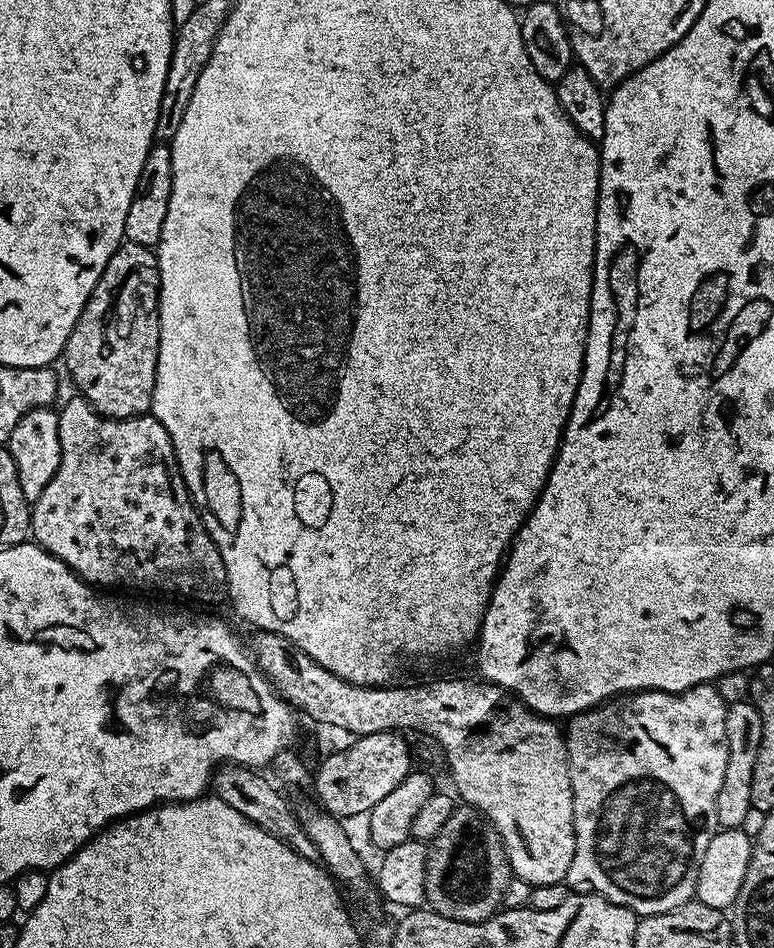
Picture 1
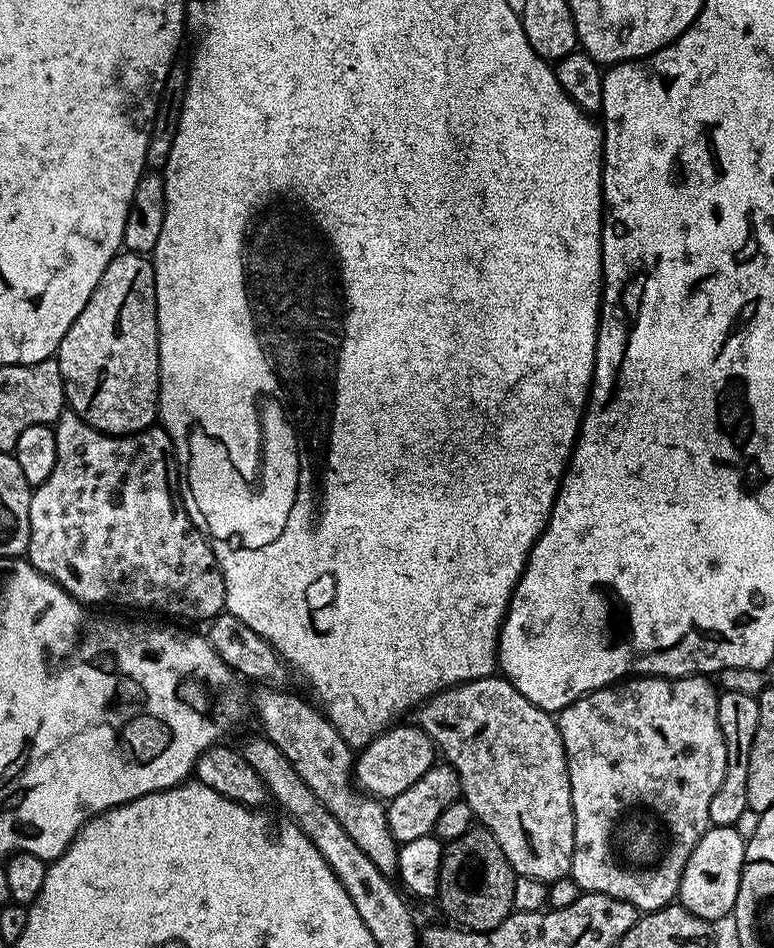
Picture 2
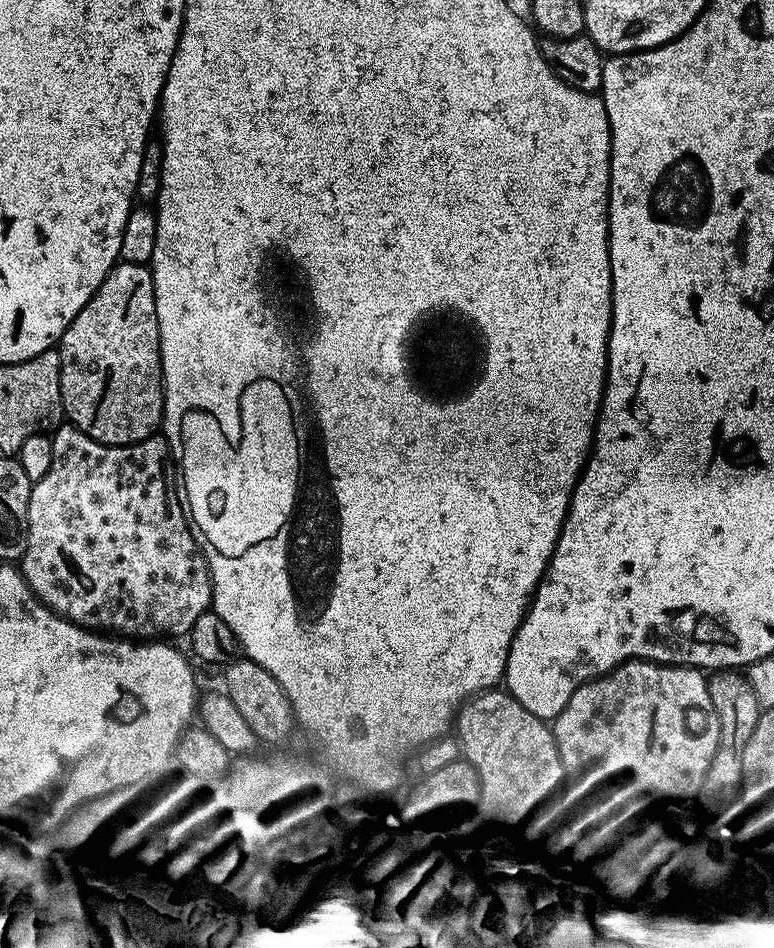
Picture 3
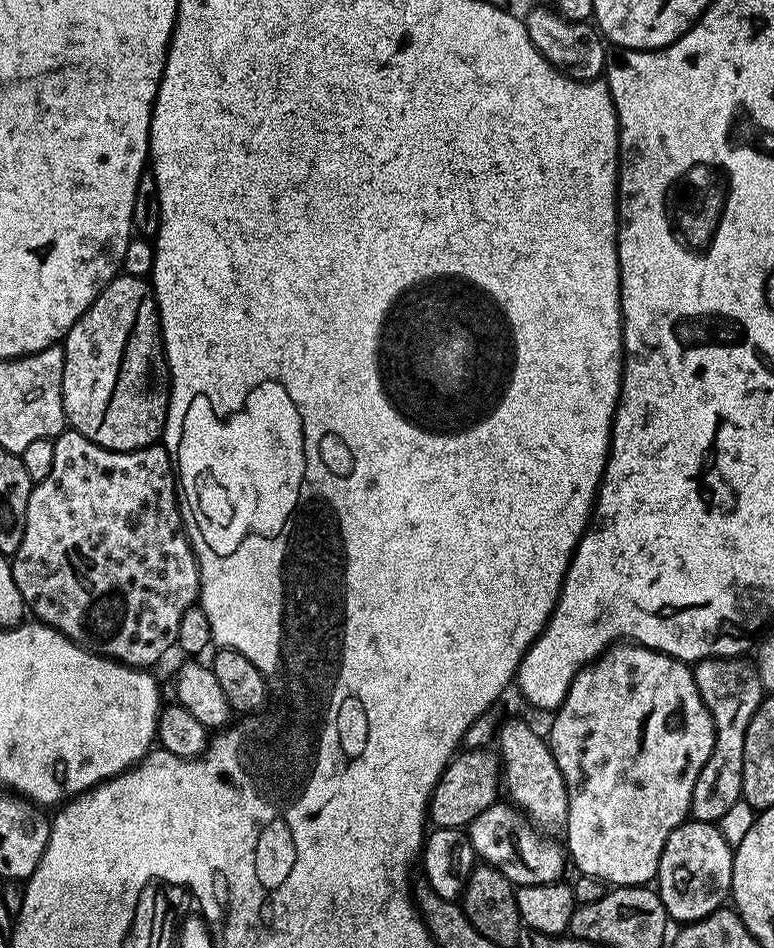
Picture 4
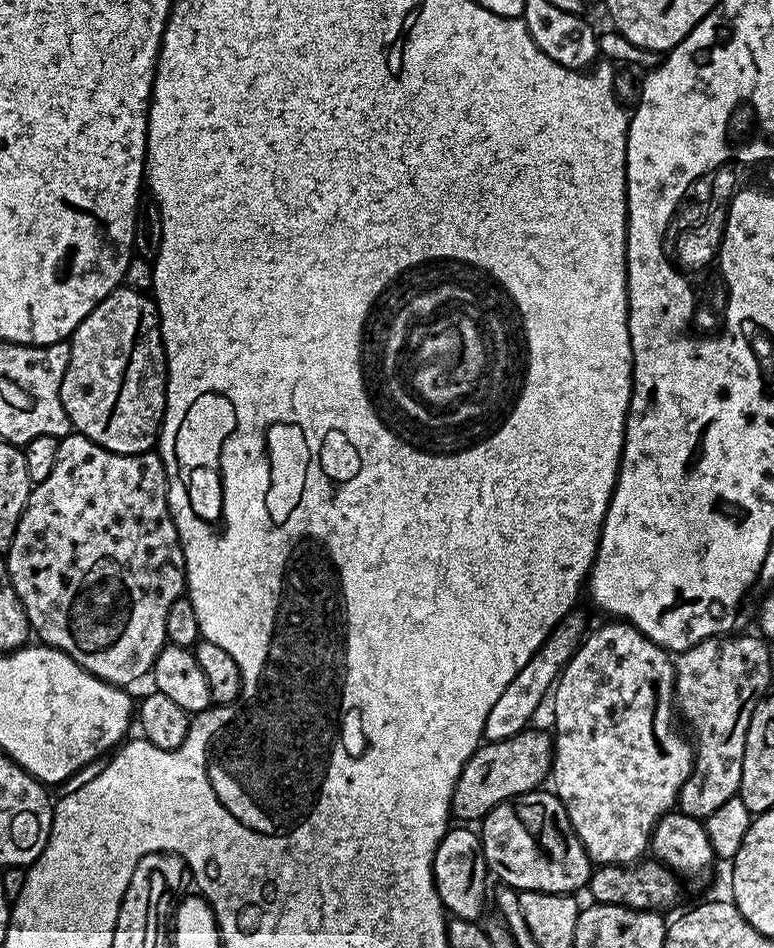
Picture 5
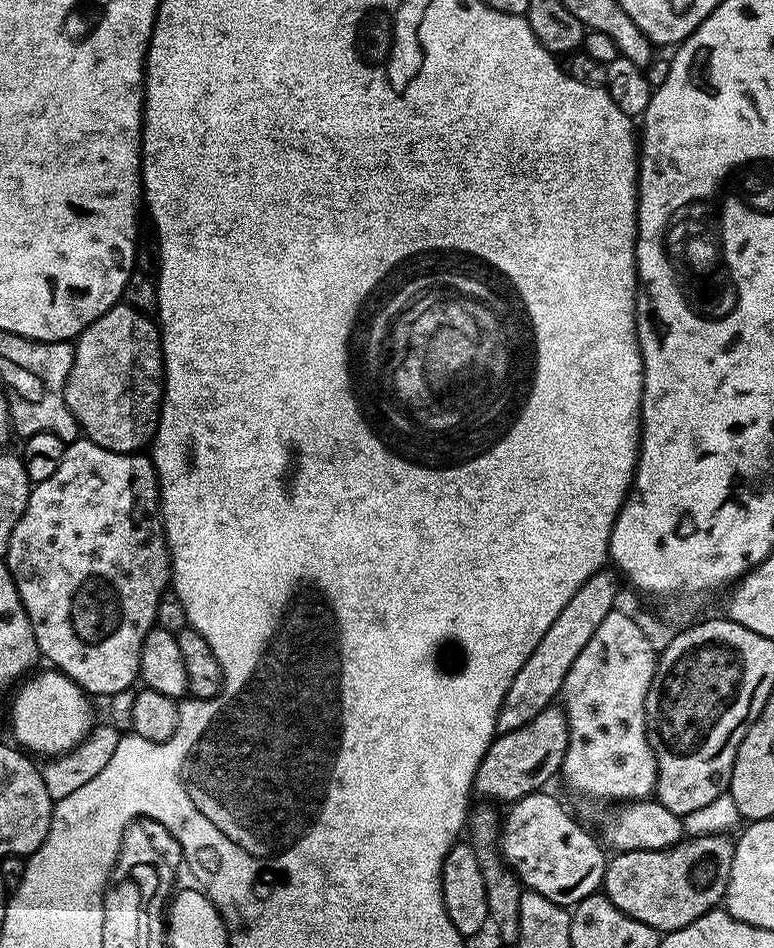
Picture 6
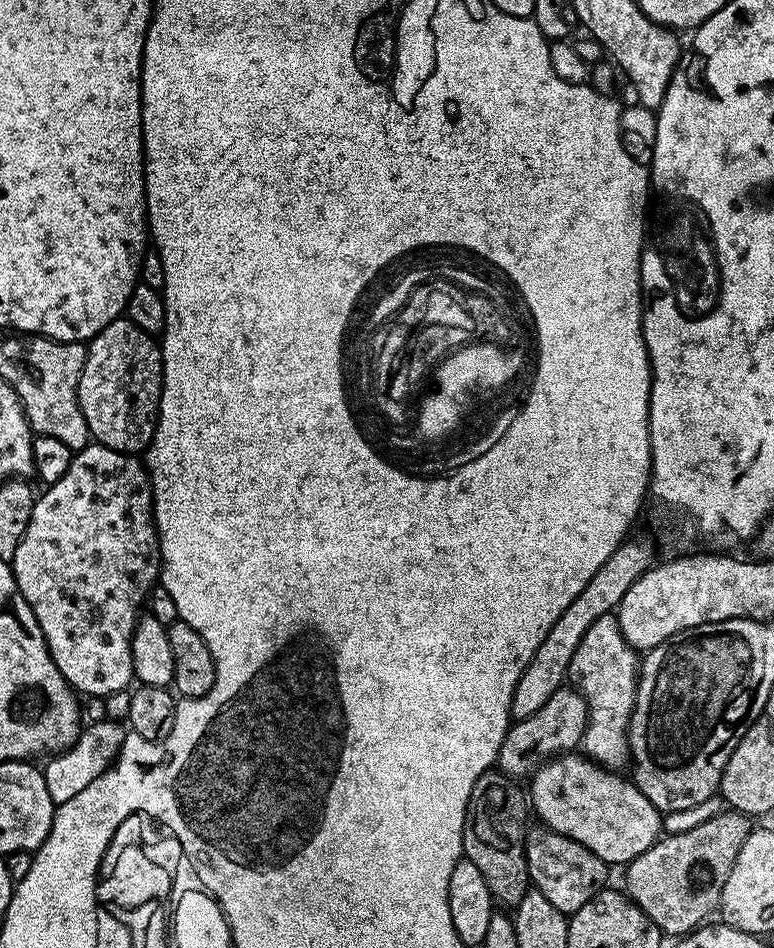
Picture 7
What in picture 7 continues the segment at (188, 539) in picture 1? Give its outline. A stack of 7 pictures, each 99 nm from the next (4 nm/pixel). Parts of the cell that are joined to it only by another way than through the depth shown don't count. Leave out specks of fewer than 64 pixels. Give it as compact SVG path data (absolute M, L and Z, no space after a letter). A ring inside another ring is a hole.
M89 442L85 448L79 449L73 455L72 461L70 462L70 470L66 470L66 474L62 474L62 478L58 478L58 482L47 485L41 491L36 498L36 505L34 510L30 514L30 526L26 526L26 534L22 534L22 542L18 542L18 550L14 550L14 558L12 559L12 573L16 579L16 585L18 590L22 594L22 598L26 598L26 602L30 606L30 610L34 610L34 618L38 618L38 626L42 626L42 634L44 635L44 641L46 646L50 650L50 654L54 658L54 662L58 666L58 670L63 676L68 679L68 683L72 685L73 689L77 693L83 694L85 692L88 696L112 696L115 692L120 692L128 683L133 683L134 677L132 675L132 635L136 629L136 622L142 612L142 605L147 601L148 593L153 588L157 587L158 577L160 574L160 539L156 533L156 519L154 518L154 510L152 509L152 479L148 476L148 469L142 463L141 457L136 454L129 454L127 452L119 452L113 448L107 448L104 444L98 444L95 442Z

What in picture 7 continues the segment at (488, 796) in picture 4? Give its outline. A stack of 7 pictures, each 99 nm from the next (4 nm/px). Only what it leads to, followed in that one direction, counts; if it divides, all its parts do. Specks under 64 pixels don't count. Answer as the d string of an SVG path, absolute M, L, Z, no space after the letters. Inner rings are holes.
M561 686L557 692L550 694L550 699L546 702L546 706L542 706L542 710L537 710L536 713L530 714L530 718L525 720L515 721L509 727L506 738L500 747L498 757L499 771L505 776L513 778L531 777L532 773L544 763L545 760L550 760L554 756L563 756L571 753L573 750L581 747L584 739L584 731L588 725L588 707L584 701L584 696L581 692L576 691L571 686Z

